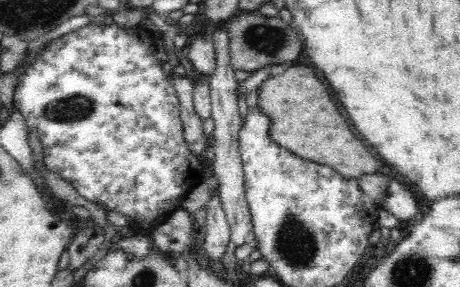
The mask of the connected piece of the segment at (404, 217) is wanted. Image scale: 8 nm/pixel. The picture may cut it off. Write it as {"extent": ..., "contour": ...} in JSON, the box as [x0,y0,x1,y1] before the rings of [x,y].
{"extent":[380,180,420,222],"contour":[[[396,180],[388,181],[387,193],[380,208],[386,210],[401,222],[408,221],[414,217],[414,214],[420,214],[418,212],[420,210],[418,200],[414,198],[414,194],[402,184],[398,184]]]}

